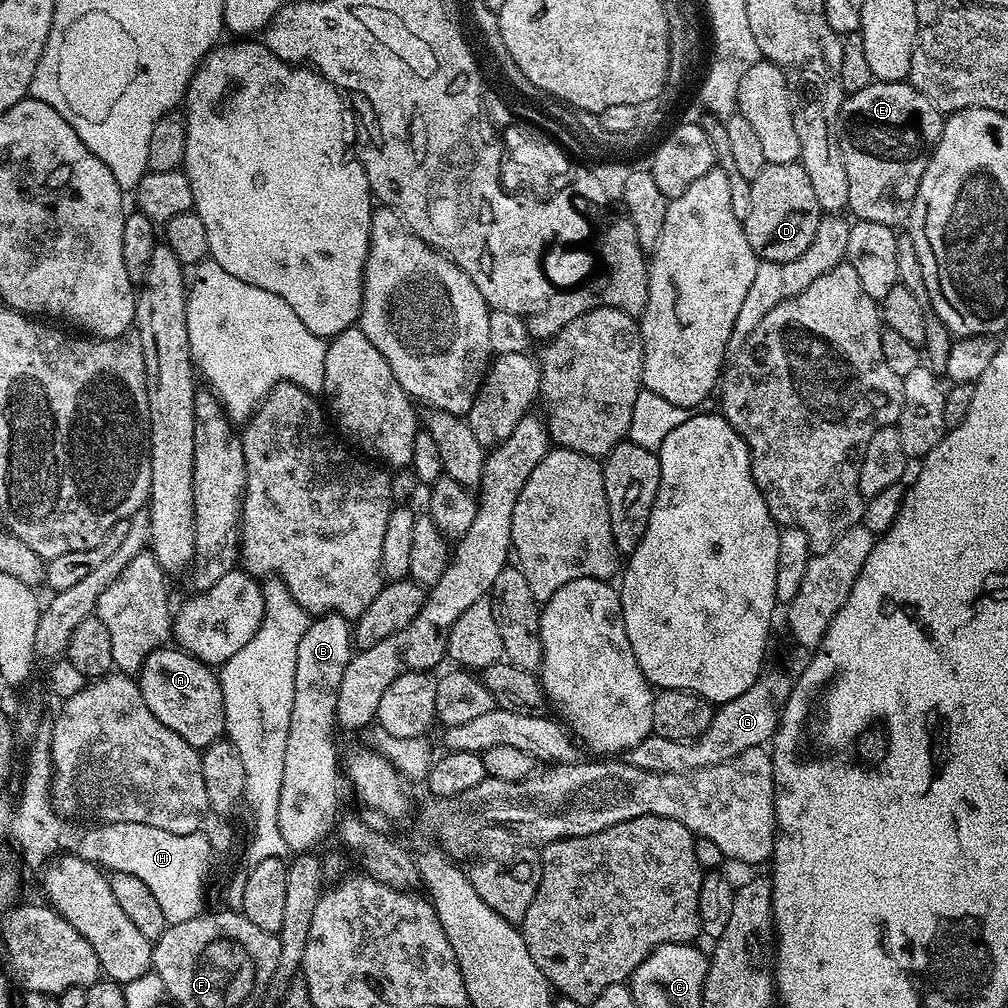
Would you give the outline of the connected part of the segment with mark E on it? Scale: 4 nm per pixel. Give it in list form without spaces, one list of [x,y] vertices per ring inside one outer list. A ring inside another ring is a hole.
[[[894,80],[873,82],[870,86],[866,86],[866,90],[853,92],[845,99],[843,106],[840,107],[840,145],[844,155],[846,178],[850,181],[850,198],[848,199],[847,211],[849,213],[853,212],[853,217],[856,220],[882,222],[882,226],[890,226],[893,229],[907,221],[914,206],[914,198],[918,194],[918,186],[922,182],[922,174],[926,174],[926,166],[930,162],[932,151],[936,148],[936,143],[940,141],[940,135],[944,129],[944,121],[945,117],[932,105],[930,98],[926,98],[913,84],[907,82],[897,82]]]

